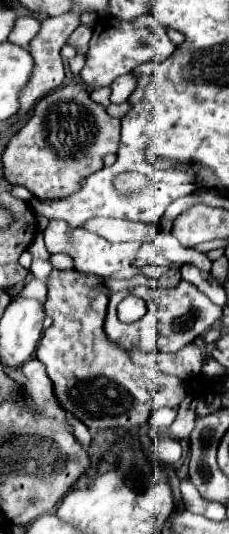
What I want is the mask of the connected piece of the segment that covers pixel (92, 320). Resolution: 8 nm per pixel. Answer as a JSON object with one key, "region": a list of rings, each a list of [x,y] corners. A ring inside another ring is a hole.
{"region":[[[129,268],[107,278],[79,270],[53,270],[47,278],[45,314],[53,318],[53,324],[43,330],[37,344],[37,358],[47,366],[61,406],[89,428],[139,428],[147,424],[155,406],[177,408],[185,398],[183,380],[159,368],[133,364],[125,350],[105,338],[103,322],[111,292],[107,282],[133,274],[139,274],[139,270]]]}

